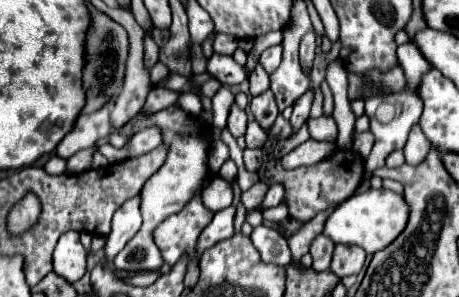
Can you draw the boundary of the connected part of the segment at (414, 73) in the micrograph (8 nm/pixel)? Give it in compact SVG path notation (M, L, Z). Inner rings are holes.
M413 42L401 44L397 48L397 60L403 66L403 70L407 72L407 80L411 80L411 84L415 84L415 80L419 80L419 76L423 76L423 72L431 70L429 62L423 58L423 54L419 52L419 48Z

